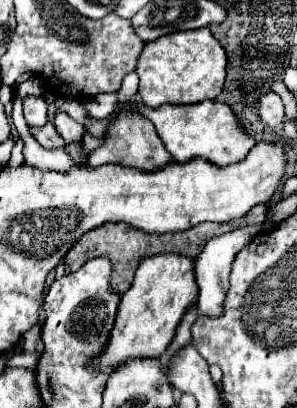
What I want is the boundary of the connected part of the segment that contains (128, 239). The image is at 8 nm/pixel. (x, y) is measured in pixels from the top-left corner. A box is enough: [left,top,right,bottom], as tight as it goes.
[63,204,265,294]

